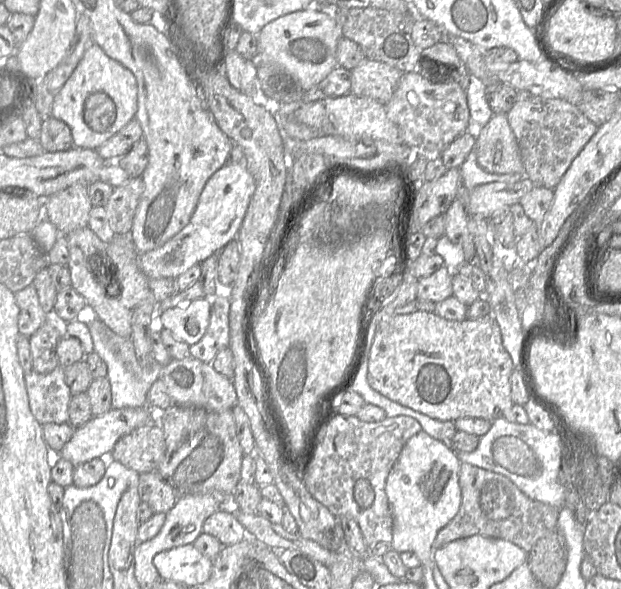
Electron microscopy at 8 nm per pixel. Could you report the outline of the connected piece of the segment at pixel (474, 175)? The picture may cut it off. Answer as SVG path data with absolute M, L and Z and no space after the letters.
M476 145L468 154L464 163L460 166L462 185L467 190L476 186L491 182L514 183L526 177L524 174L494 174L483 170L477 161Z

